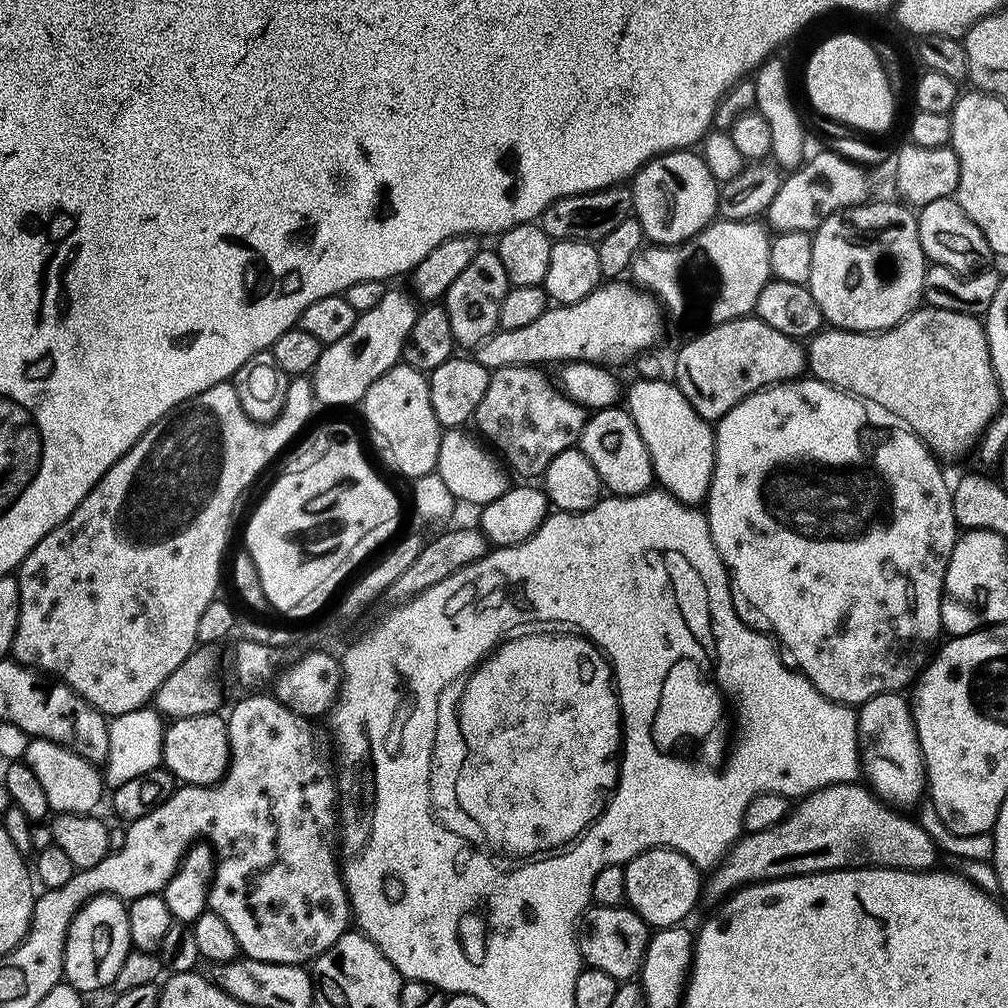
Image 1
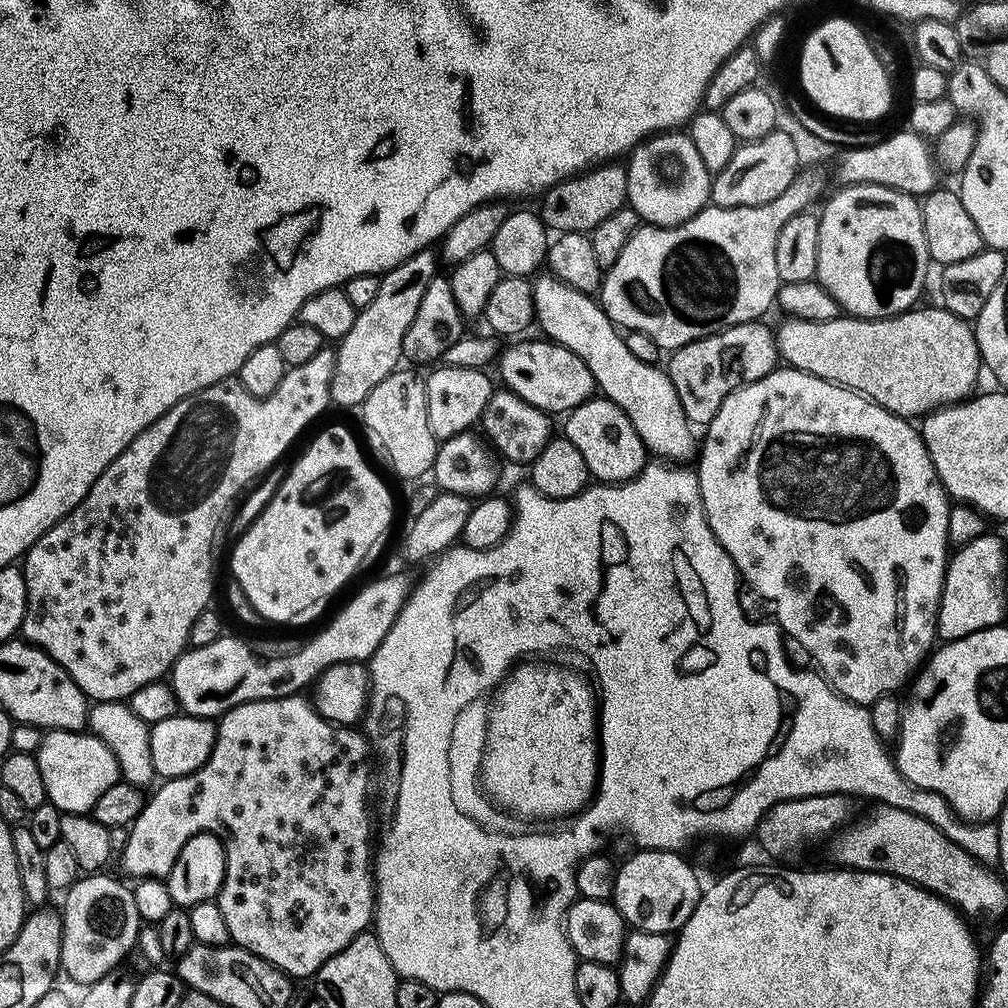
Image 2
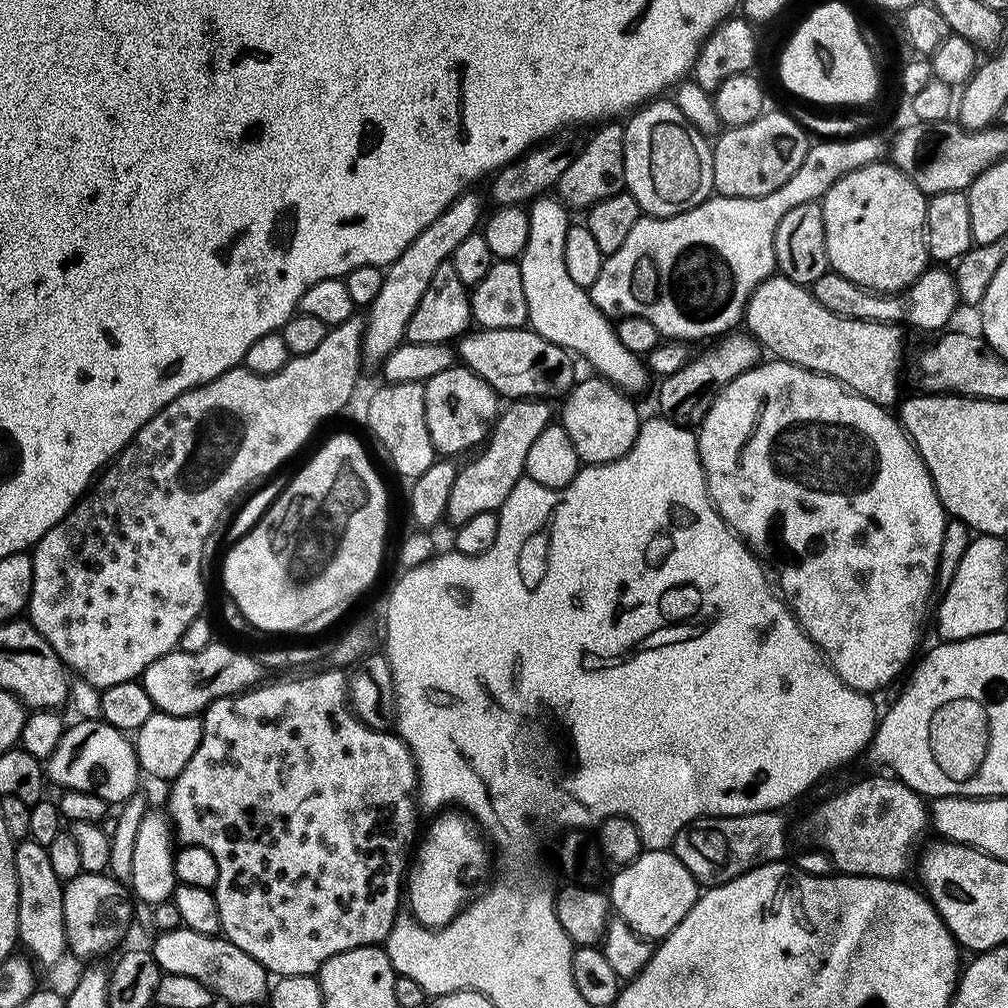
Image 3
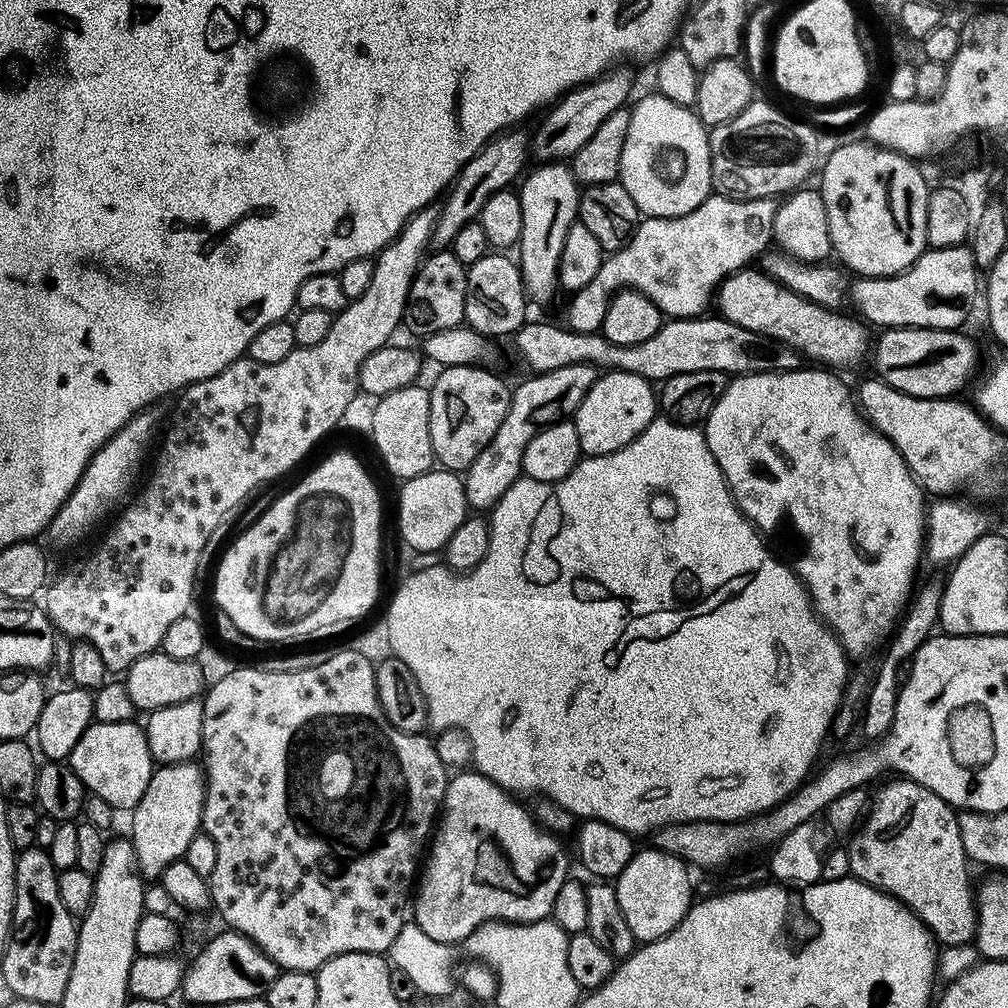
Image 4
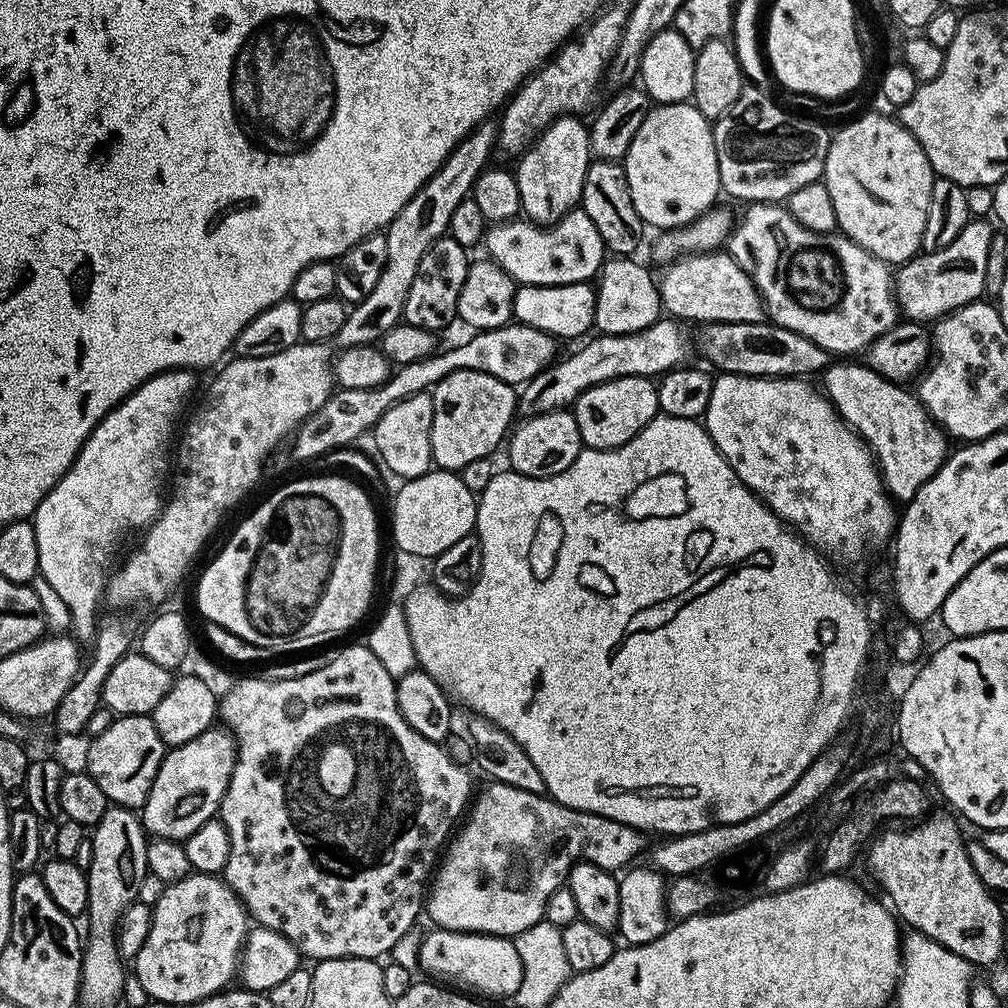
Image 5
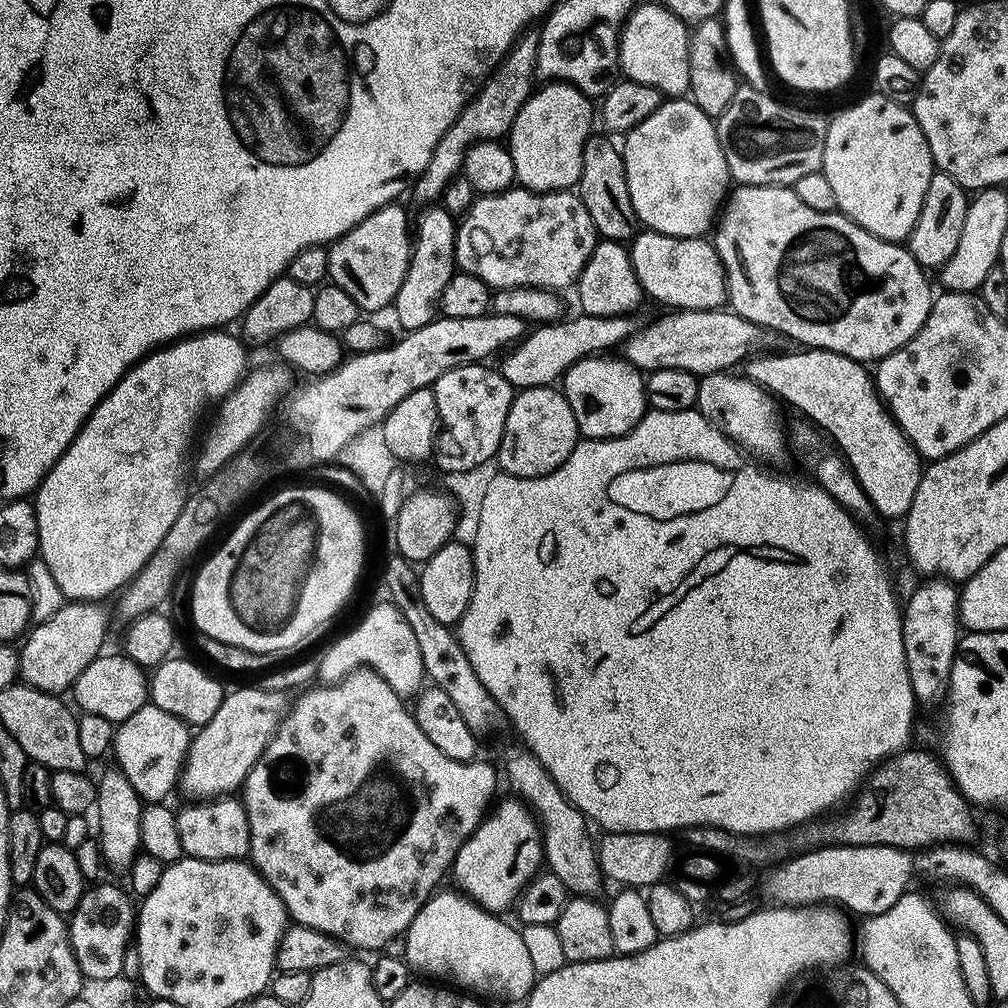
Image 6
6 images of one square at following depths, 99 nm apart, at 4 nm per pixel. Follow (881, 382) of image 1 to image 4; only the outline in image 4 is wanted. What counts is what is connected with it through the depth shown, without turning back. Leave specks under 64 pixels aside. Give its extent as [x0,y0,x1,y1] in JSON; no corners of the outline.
[719,271,870,369]

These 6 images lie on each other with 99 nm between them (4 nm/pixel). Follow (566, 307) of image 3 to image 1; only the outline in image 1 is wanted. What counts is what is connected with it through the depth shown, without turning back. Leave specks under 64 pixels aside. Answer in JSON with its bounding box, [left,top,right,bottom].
[626,378,716,505]

